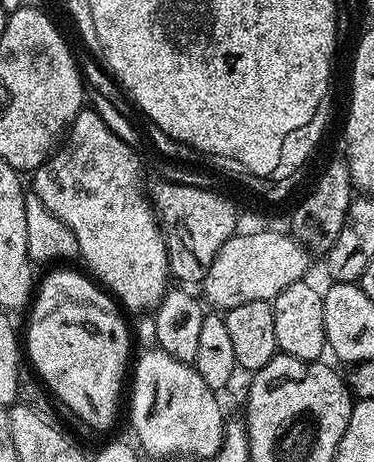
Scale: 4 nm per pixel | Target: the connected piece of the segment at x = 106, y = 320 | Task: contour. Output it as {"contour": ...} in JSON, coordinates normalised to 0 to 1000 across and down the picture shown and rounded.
{"contour":[[[144,582],[134,597],[123,606],[110,606],[107,619],[96,630],[96,645],[88,649],[86,667],[91,675],[80,682],[80,710],[72,712],[70,725],[64,716],[64,760],[80,766],[80,786],[102,801],[102,812],[118,827],[134,835],[134,846],[211,907],[219,916],[233,916],[241,924],[254,924],[262,933],[283,933],[305,916],[305,905],[316,898],[316,870],[329,870],[332,864],[332,838],[326,846],[326,818],[340,818],[342,788],[348,777],[348,716],[337,710],[332,693],[316,684],[318,667],[310,662],[307,649],[297,645],[291,636],[249,602],[217,595],[209,587],[176,587],[187,582]]]}

